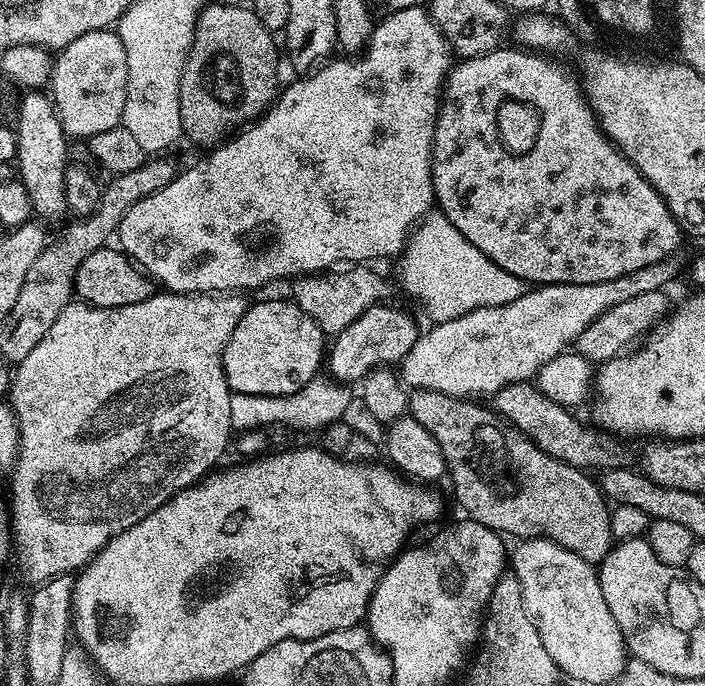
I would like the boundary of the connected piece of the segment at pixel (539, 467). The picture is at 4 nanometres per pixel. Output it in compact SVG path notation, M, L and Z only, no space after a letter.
M421 388L415 389L408 398L408 412L415 420L422 422L422 426L426 426L426 430L430 430L434 438L438 438L438 446L442 446L442 454L448 467L447 475L450 480L452 476L456 500L464 507L463 515L505 537L549 540L578 554L578 558L582 558L587 564L599 566L608 551L614 547L610 530L610 504L601 492L599 483L593 477L591 480L587 471L546 454L509 420L499 416L491 407L483 408L480 404L483 403Z

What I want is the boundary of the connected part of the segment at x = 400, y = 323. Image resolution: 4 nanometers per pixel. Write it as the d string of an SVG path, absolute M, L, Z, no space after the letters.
M381 302L370 306L346 330L342 330L331 341L330 353L326 358L326 368L333 372L341 385L352 386L363 381L371 374L373 368L381 366L396 366L414 346L422 328L416 325L416 320L404 308L395 308L392 302Z

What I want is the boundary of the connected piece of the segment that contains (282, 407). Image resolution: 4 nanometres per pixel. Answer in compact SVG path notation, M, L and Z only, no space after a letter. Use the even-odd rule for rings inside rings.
M317 376L310 383L307 383L302 390L290 395L272 396L233 392L230 398L230 420L233 431L248 432L274 424L325 428L341 421L350 404L349 392L351 391L331 379L328 380L324 379L323 376Z

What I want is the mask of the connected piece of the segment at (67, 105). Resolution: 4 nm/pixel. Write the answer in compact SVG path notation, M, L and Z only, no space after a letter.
M105 30L82 34L82 38L70 42L70 46L59 49L52 65L50 99L56 106L56 113L60 115L65 133L72 138L75 136L87 138L94 134L102 134L102 130L121 127L122 110L126 106L127 85L126 50L115 31Z

